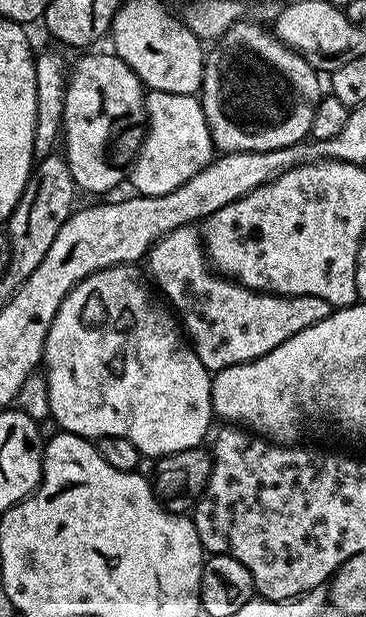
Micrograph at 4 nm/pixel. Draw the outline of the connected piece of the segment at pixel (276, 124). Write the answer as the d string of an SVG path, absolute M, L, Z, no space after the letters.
M249 19L234 23L234 27L207 50L204 59L204 81L198 96L210 127L212 144L220 153L274 151L305 140L311 134L316 104L322 96L318 70L310 67L300 53L282 44L271 28L263 29L254 22Z

